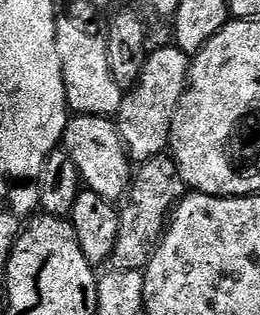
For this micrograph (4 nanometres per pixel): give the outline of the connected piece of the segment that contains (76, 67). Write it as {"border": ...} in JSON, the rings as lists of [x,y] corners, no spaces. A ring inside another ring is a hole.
{"border":[[[62,18],[57,20],[54,40],[58,55],[62,58],[67,104],[71,108],[79,107],[77,110],[87,115],[114,117],[116,113],[119,114],[122,111],[124,87],[114,79],[107,40],[101,34],[93,35],[88,28]]]}

